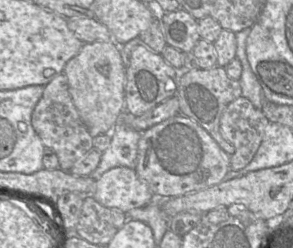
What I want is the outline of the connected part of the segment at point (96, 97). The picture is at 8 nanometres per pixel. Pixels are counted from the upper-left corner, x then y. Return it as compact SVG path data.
M114 40L84 43L79 53L66 63L63 73L68 79L72 101L89 134L93 138L109 134L125 110L125 67L120 46Z

